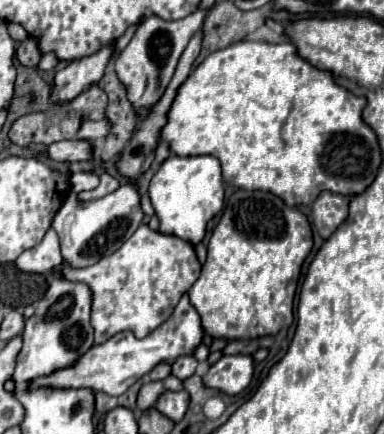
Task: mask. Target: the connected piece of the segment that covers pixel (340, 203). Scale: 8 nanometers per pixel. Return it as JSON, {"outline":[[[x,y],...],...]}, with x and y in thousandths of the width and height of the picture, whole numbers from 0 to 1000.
{"outline":[[[852,440],[826,454],[810,472],[815,514],[841,551],[857,551],[872,528],[904,505],[909,495],[909,454],[898,449],[857,449]]]}

